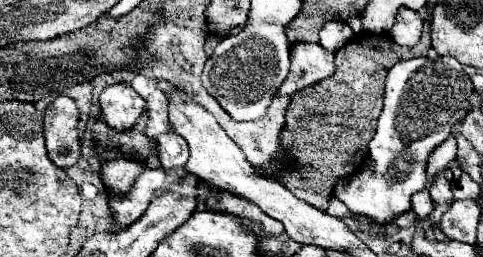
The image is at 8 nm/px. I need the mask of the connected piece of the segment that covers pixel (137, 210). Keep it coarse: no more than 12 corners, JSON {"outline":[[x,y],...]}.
{"outline":[[145,171],[127,195],[109,195],[117,227],[129,227],[165,185],[165,171]]}

